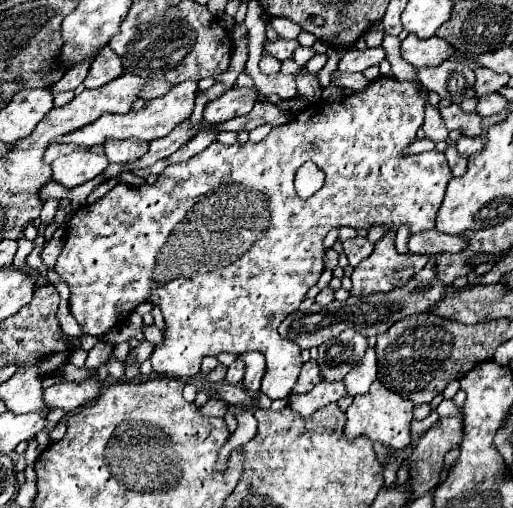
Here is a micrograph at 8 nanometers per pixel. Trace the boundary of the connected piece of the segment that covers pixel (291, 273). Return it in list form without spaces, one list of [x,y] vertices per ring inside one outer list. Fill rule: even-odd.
[[[378,78],[376,82],[370,82],[370,86],[364,92],[354,92],[350,96],[346,96],[342,102],[316,102],[310,104],[306,110],[302,110],[298,116],[294,116],[288,124],[274,128],[262,142],[252,144],[246,142],[244,146],[240,144],[220,144],[220,142],[212,142],[206,150],[202,150],[200,154],[192,156],[190,160],[182,162],[182,164],[172,164],[166,166],[160,174],[160,180],[150,186],[128,186],[128,184],[118,184],[116,188],[112,188],[104,198],[100,198],[94,204],[86,204],[84,208],[78,208],[72,216],[72,220],[68,222],[68,230],[66,230],[66,244],[58,256],[58,264],[56,264],[56,272],[60,274],[60,278],[70,286],[70,314],[76,318],[76,322],[82,328],[82,336],[94,336],[100,338],[104,336],[112,326],[116,326],[116,322],[122,322],[138,304],[142,302],[150,302],[154,306],[160,306],[164,318],[166,318],[166,330],[164,330],[164,342],[156,346],[154,354],[152,354],[152,362],[154,362],[154,372],[158,376],[176,376],[176,378],[184,378],[184,376],[194,376],[200,372],[200,362],[204,356],[218,356],[220,352],[232,352],[232,354],[244,354],[250,350],[258,350],[266,356],[266,374],[262,378],[262,392],[270,398],[270,400],[278,400],[278,398],[288,398],[300,368],[302,368],[302,358],[300,358],[300,348],[294,342],[284,342],[278,334],[278,326],[280,322],[294,312],[306,298],[308,290],[318,282],[322,270],[324,270],[324,238],[332,228],[342,228],[342,226],[350,226],[350,228],[370,228],[374,224],[380,224],[384,228],[390,230],[398,230],[402,224],[406,224],[410,228],[410,232],[420,232],[420,230],[430,230],[434,226],[436,220],[436,212],[440,208],[440,202],[444,198],[444,190],[448,180],[452,178],[448,162],[444,158],[444,154],[414,154],[414,156],[402,156],[402,150],[416,140],[416,130],[422,126],[424,122],[424,110],[426,110],[426,98],[422,96],[422,88],[416,82],[410,80],[396,80],[396,78]],[[312,160],[314,164],[318,164],[318,168],[324,170],[326,174],[326,182],[322,186],[322,190],[318,190],[314,196],[302,200],[296,190],[294,190],[294,174],[296,170],[304,164]]]

